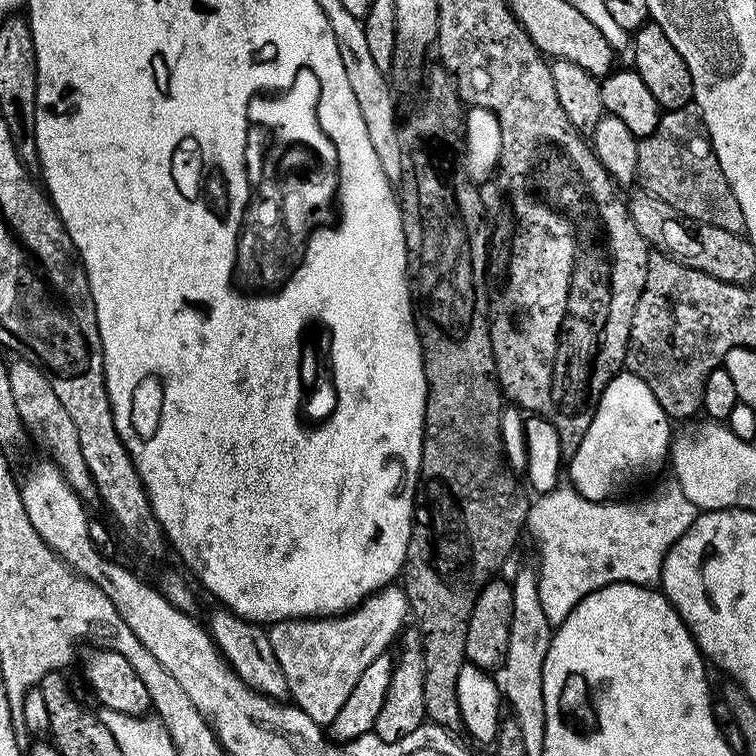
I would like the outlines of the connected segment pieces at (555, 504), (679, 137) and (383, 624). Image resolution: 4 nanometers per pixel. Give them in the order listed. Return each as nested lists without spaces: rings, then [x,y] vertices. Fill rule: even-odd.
[[[675,482],[637,504],[588,501],[571,486],[557,486],[553,492],[539,493],[535,499],[528,505],[526,528],[540,547],[538,599],[554,626],[559,626],[586,594],[602,586],[655,585],[664,569],[666,554],[690,530],[698,515],[696,504],[682,494]]]
[[[674,108],[661,115],[654,134],[640,140],[636,174],[639,183],[644,183],[645,193],[662,198],[680,215],[722,230],[744,232],[746,218],[742,218],[742,206],[738,206],[738,198],[734,198],[734,190],[730,190],[730,182],[722,174],[699,108]]]
[[[389,586],[366,597],[351,612],[338,616],[279,620],[271,625],[267,629],[270,646],[286,673],[291,703],[304,710],[314,722],[331,726],[366,666],[370,666],[378,654],[393,647],[405,627],[404,619],[409,619],[409,616],[408,595],[403,587]]]

